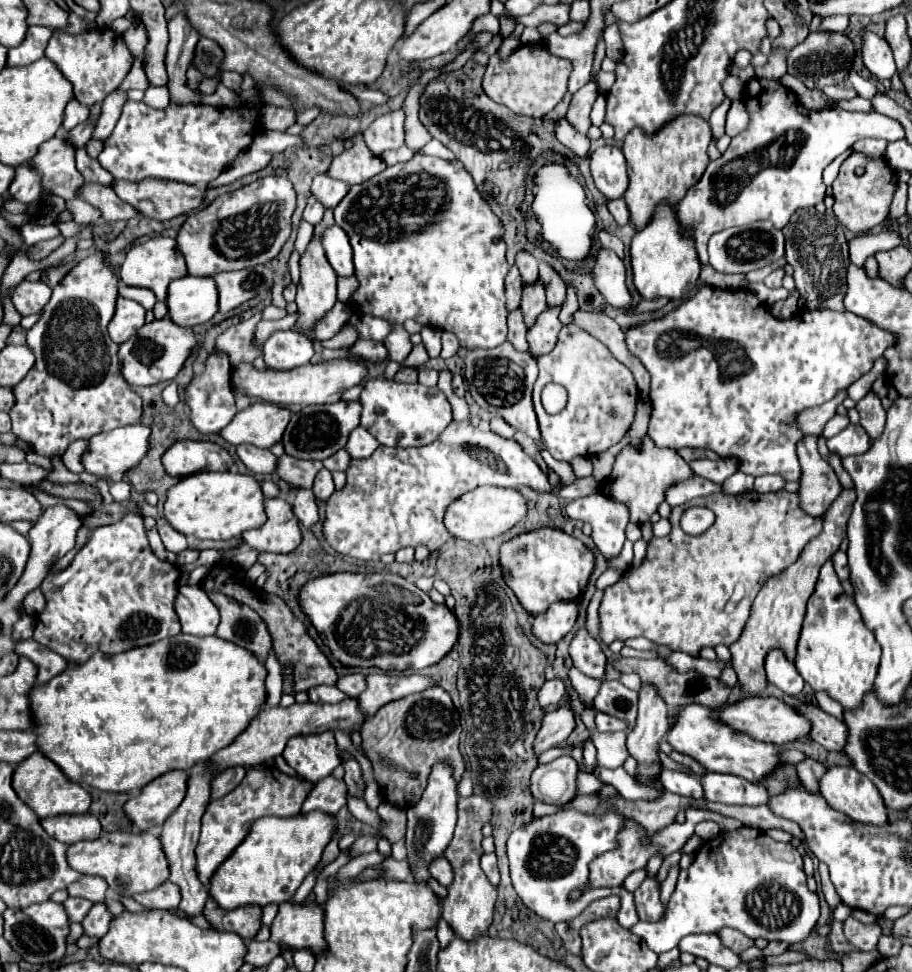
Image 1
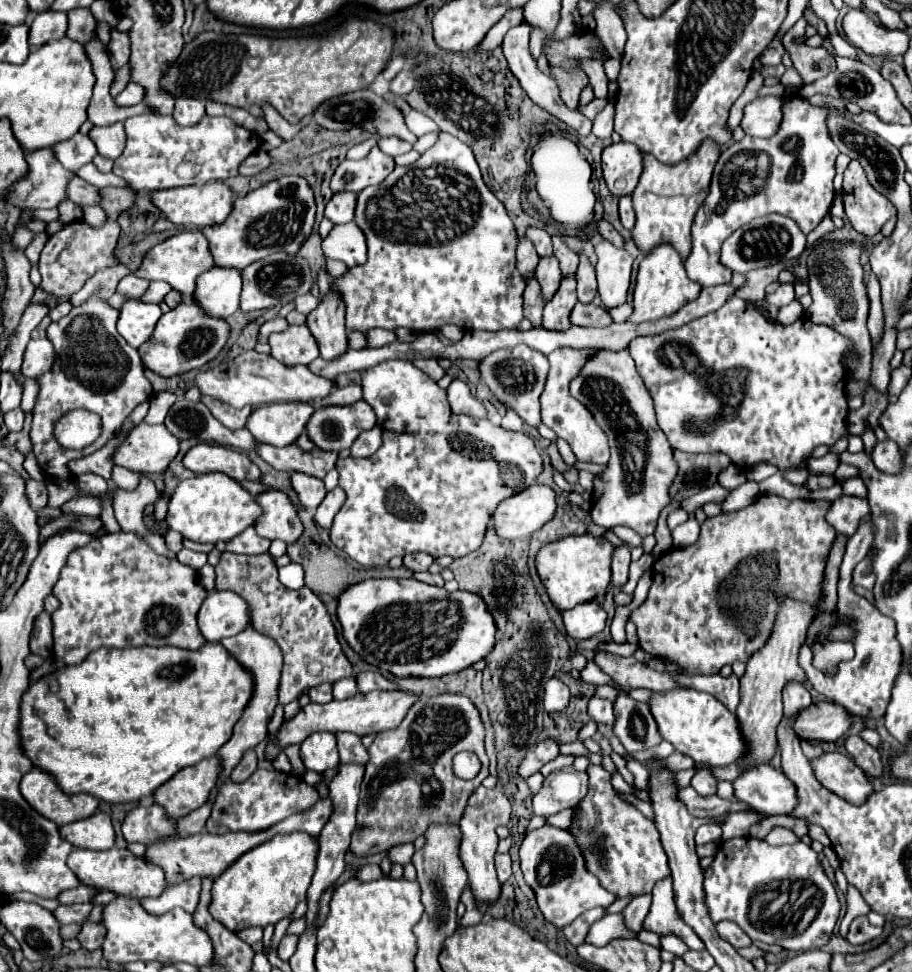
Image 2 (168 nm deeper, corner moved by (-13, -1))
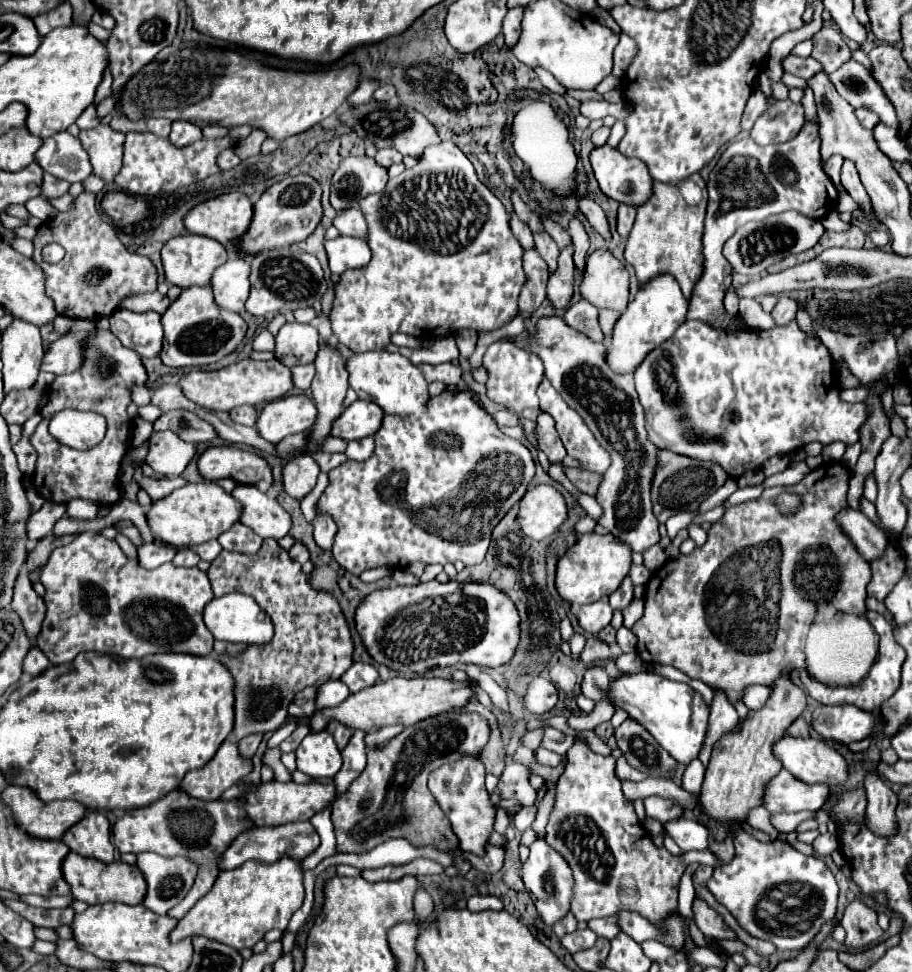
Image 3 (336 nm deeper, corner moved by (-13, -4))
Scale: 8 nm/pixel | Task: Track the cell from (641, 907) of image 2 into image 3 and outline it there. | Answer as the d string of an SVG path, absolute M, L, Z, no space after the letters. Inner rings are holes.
M619 916L589 920L589 928L591 928L597 936L603 936L603 938L607 938L607 940L613 940L613 938L621 932L621 928L619 928Z

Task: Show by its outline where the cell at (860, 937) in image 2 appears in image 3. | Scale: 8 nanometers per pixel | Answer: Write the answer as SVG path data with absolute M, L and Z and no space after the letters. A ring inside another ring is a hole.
M855 900L847 906L841 926L843 924L845 924L845 932L847 932L847 938L845 938L847 948L863 948L863 946L875 942L883 934L883 930L877 924L877 912L859 900Z

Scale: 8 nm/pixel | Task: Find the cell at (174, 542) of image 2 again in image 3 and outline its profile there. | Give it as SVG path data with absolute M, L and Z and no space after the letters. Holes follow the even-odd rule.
M147 542L143 544L141 548L137 548L137 556L139 556L139 564L143 564L143 568L157 568L165 562L171 562L173 556L177 552L169 546L163 546L163 544L157 544L157 542Z

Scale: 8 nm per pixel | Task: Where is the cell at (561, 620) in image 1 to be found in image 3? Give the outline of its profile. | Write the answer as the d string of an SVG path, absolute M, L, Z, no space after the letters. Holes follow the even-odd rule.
M605 600L585 604L577 610L577 622L579 622L581 630L591 636L597 636L611 622L611 616L613 616L613 610L611 610L609 602L605 602Z

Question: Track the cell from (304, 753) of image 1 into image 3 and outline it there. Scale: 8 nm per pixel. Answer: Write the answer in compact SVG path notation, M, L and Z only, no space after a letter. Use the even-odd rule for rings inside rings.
M329 732L307 734L295 756L297 770L313 778L333 778L341 768L341 752Z

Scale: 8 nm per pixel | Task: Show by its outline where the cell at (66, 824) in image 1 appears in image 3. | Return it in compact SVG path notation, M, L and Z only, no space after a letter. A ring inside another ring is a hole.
M89 812L79 824L71 826L61 838L73 852L111 862L115 856L115 846L111 844L111 826L105 814Z

